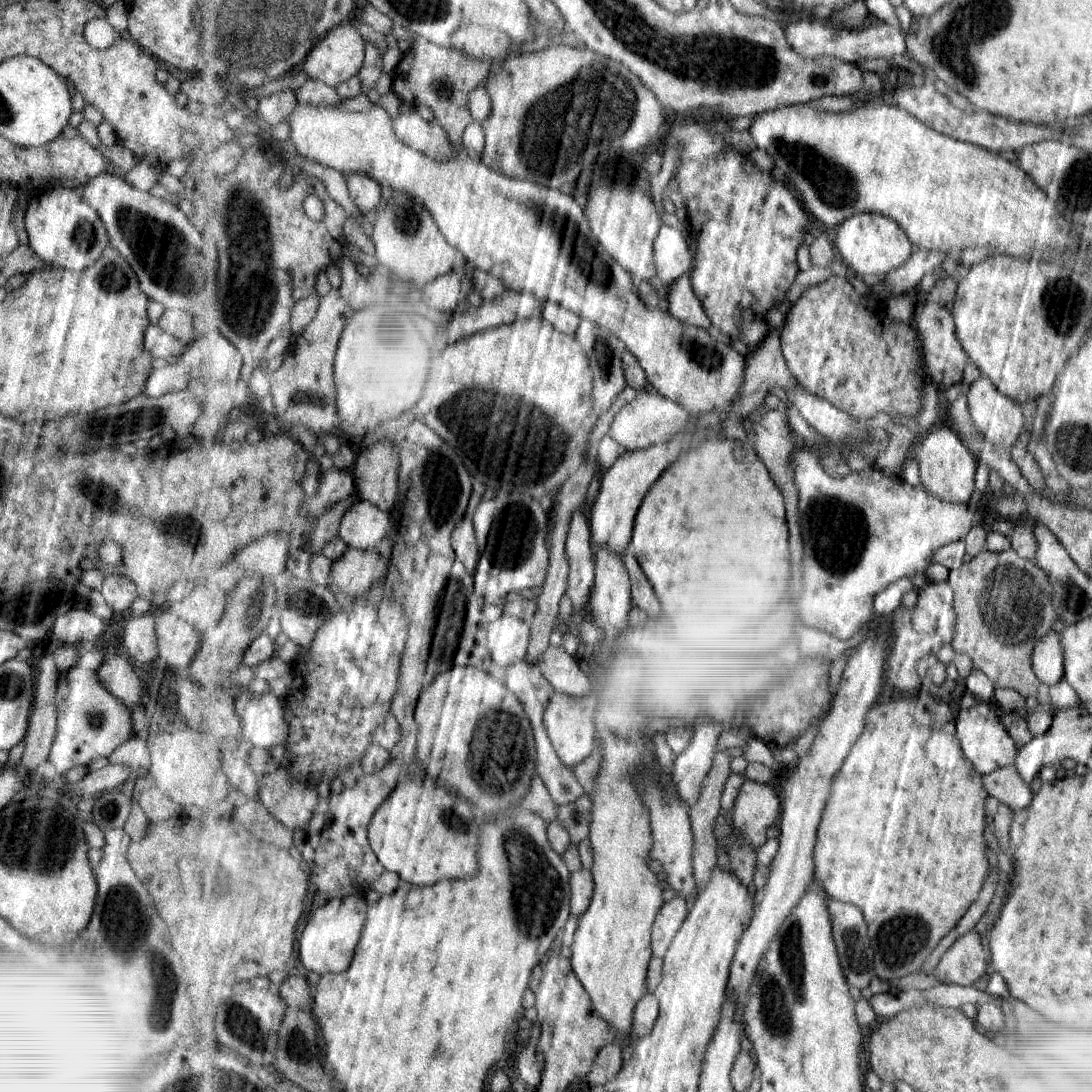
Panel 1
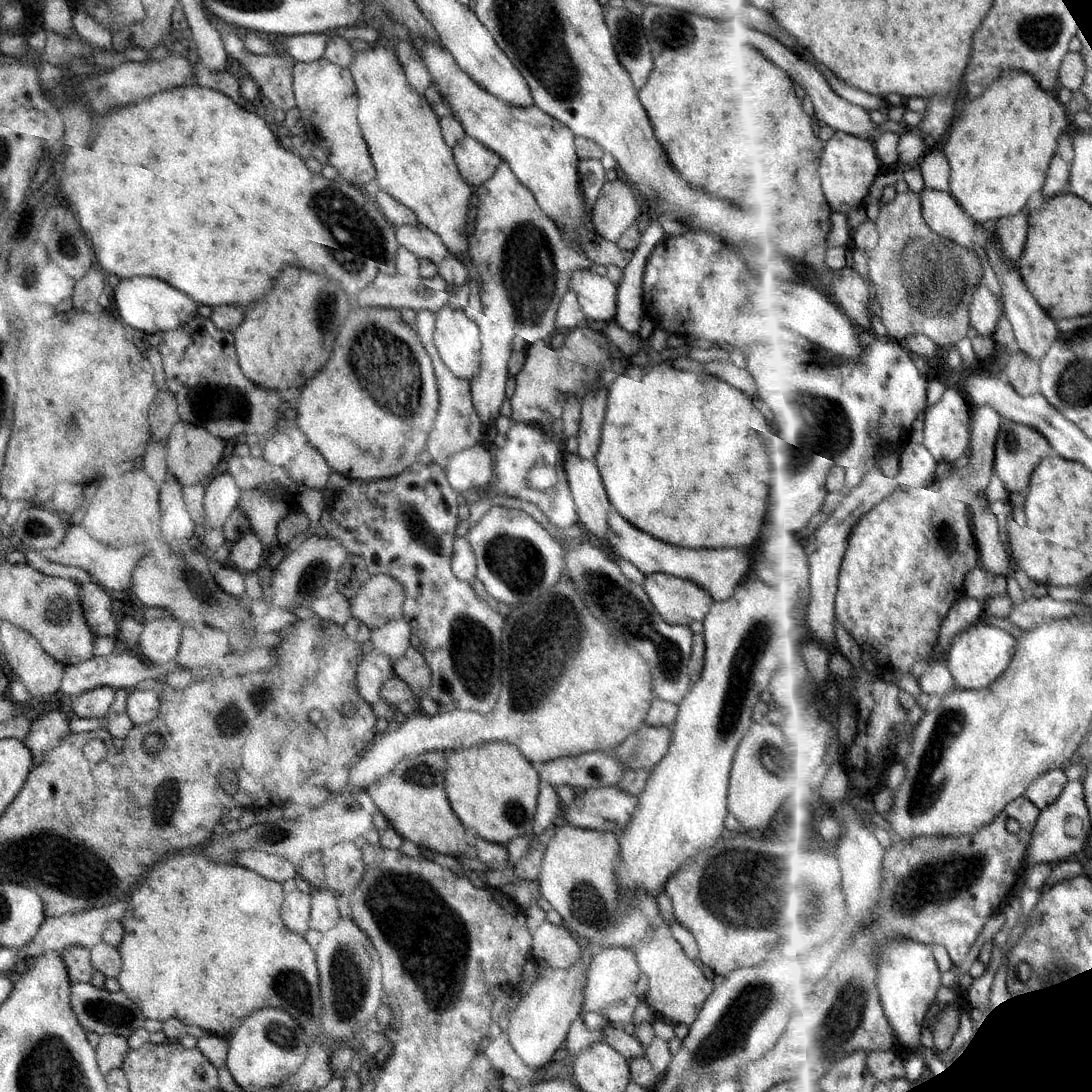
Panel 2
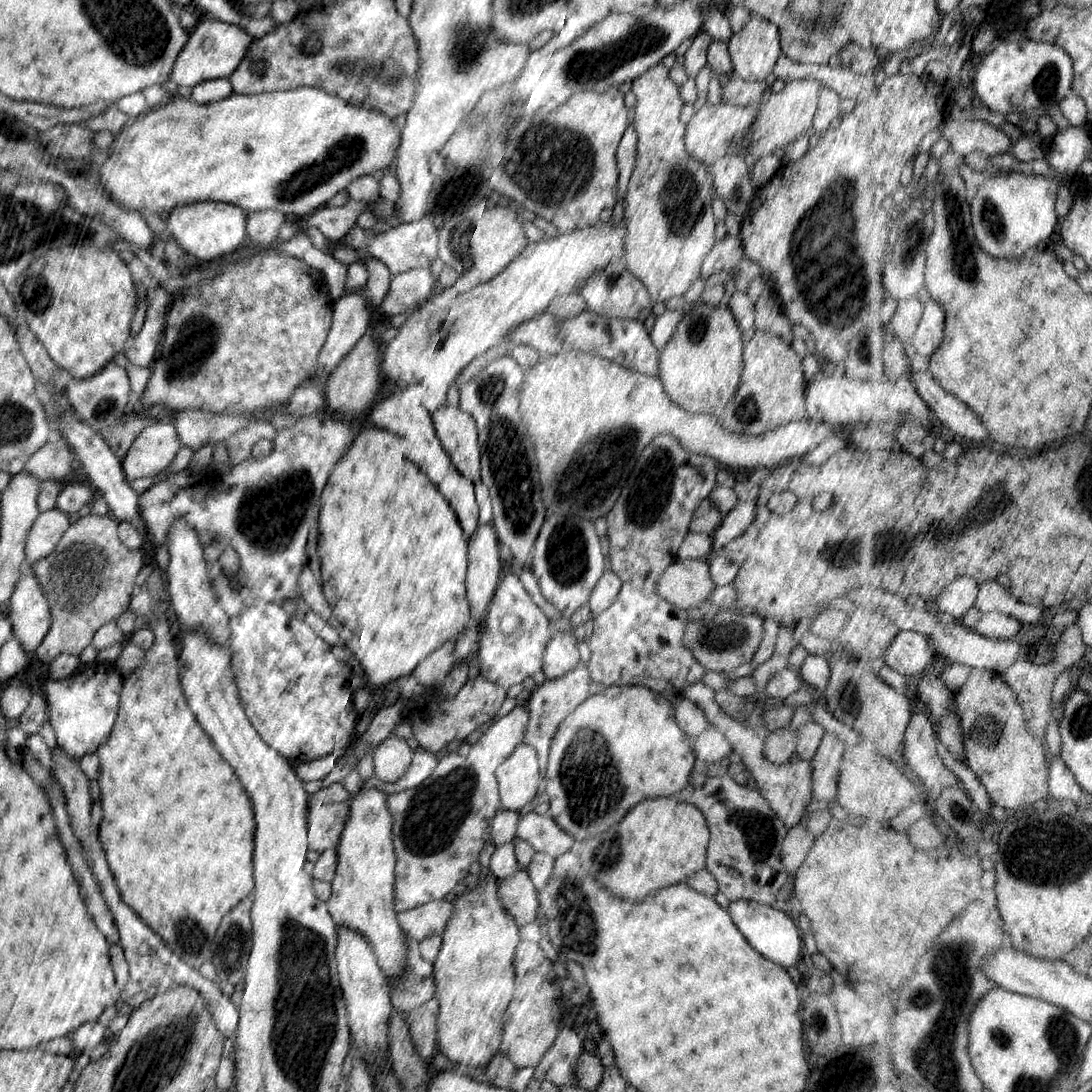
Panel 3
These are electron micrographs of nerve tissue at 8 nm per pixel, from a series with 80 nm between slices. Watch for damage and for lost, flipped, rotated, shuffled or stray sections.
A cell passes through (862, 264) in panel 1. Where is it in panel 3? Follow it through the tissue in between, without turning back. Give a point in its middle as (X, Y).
(209, 230)

